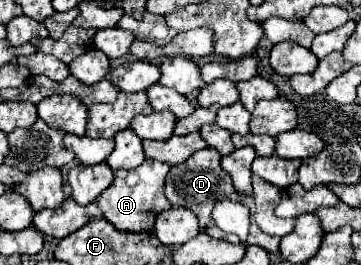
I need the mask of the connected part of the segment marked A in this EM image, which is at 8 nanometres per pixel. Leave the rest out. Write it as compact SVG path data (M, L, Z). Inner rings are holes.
M147 159L143 165L139 165L133 171L125 169L115 171L115 181L95 201L103 211L103 217L111 221L119 231L151 231L159 211L168 210L172 206L163 195L163 183L169 169L171 167L161 161Z

